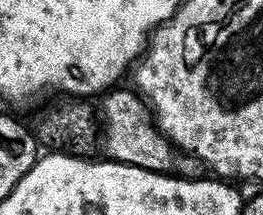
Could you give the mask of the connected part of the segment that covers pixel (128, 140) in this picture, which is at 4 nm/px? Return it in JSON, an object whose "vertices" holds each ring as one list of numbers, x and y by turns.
{"vertices":[[110,89,104,92,100,100,102,103,101,111,99,107,99,121,103,126,103,151,104,147,106,151,104,154,110,160,117,160,118,163,129,163,151,171,172,172,174,148,169,140,162,136,152,118,141,119,143,100,136,90,121,90]]}

